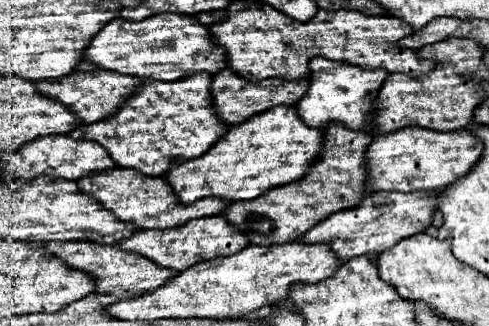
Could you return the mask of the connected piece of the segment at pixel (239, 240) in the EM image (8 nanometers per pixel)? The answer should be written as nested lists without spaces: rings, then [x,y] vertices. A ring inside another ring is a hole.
[[[210,216],[202,220],[190,220],[190,224],[170,228],[170,230],[138,230],[138,236],[132,236],[130,240],[122,240],[122,244],[118,246],[126,252],[142,254],[160,266],[182,272],[204,260],[212,260],[218,256],[232,256],[238,250],[246,248],[248,244],[250,244],[248,238],[240,230],[236,230],[224,216]]]

